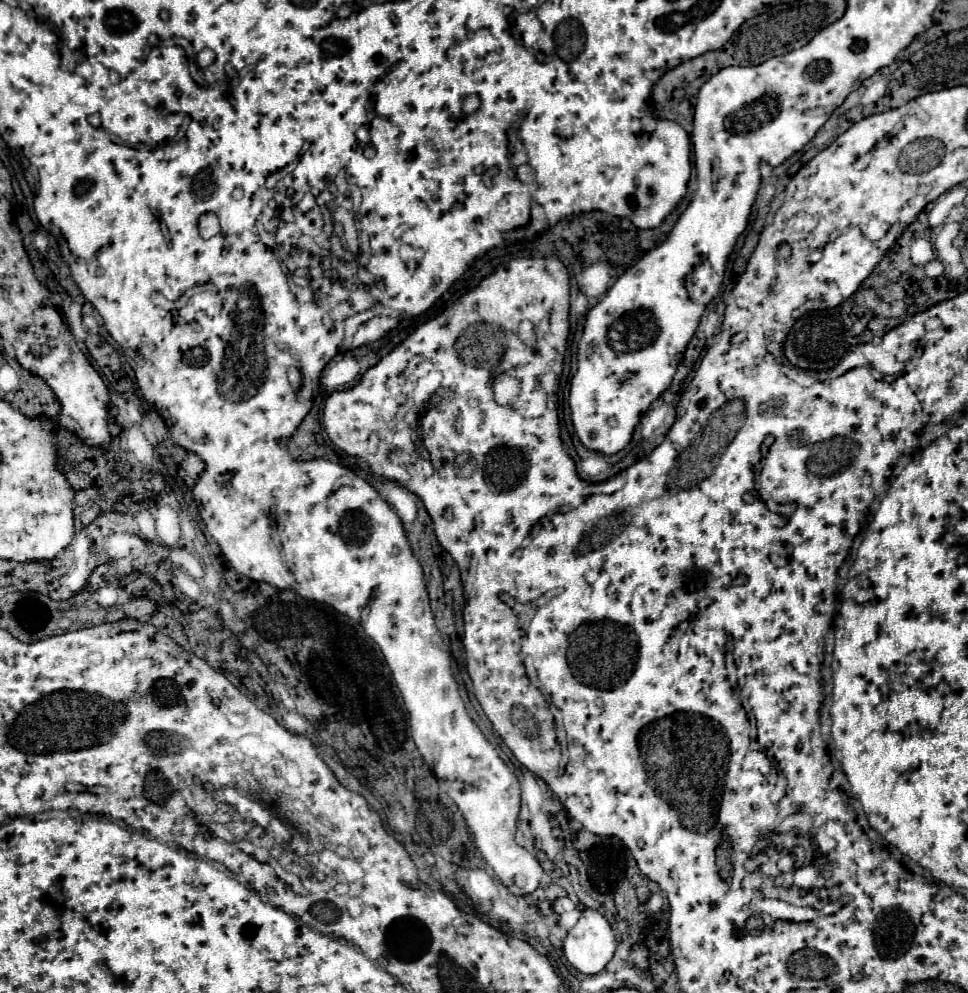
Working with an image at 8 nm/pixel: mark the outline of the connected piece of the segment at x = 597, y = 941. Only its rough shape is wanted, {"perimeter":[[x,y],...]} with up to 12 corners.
{"perimeter":[[580,911],[564,939],[566,959],[600,973],[616,951],[602,913]]}

